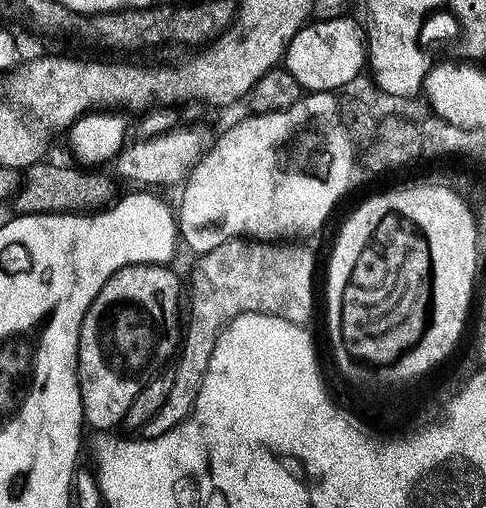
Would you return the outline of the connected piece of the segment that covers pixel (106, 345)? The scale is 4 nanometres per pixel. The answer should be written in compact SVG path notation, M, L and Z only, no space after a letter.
M137 264L134 268L125 268L110 278L99 298L95 298L81 327L77 363L85 423L92 431L94 428L97 432L105 432L101 434L109 434L112 428L120 429L135 398L139 398L149 381L164 369L161 367L178 355L183 340L183 312L181 316L181 280L173 270L159 264Z

